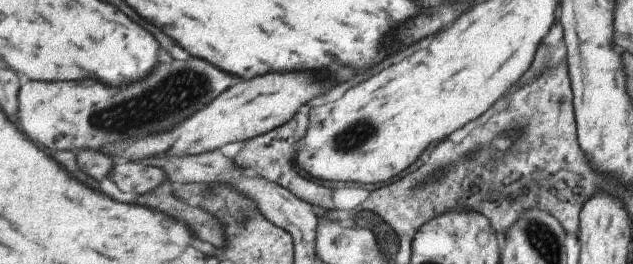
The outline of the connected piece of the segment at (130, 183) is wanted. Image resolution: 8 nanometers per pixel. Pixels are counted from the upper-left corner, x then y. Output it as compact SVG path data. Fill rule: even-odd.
M115 160L115 162L117 164L113 166L109 180L113 180L121 192L145 194L155 186L159 186L161 180L165 180L166 174L161 172L159 167L139 161Z

